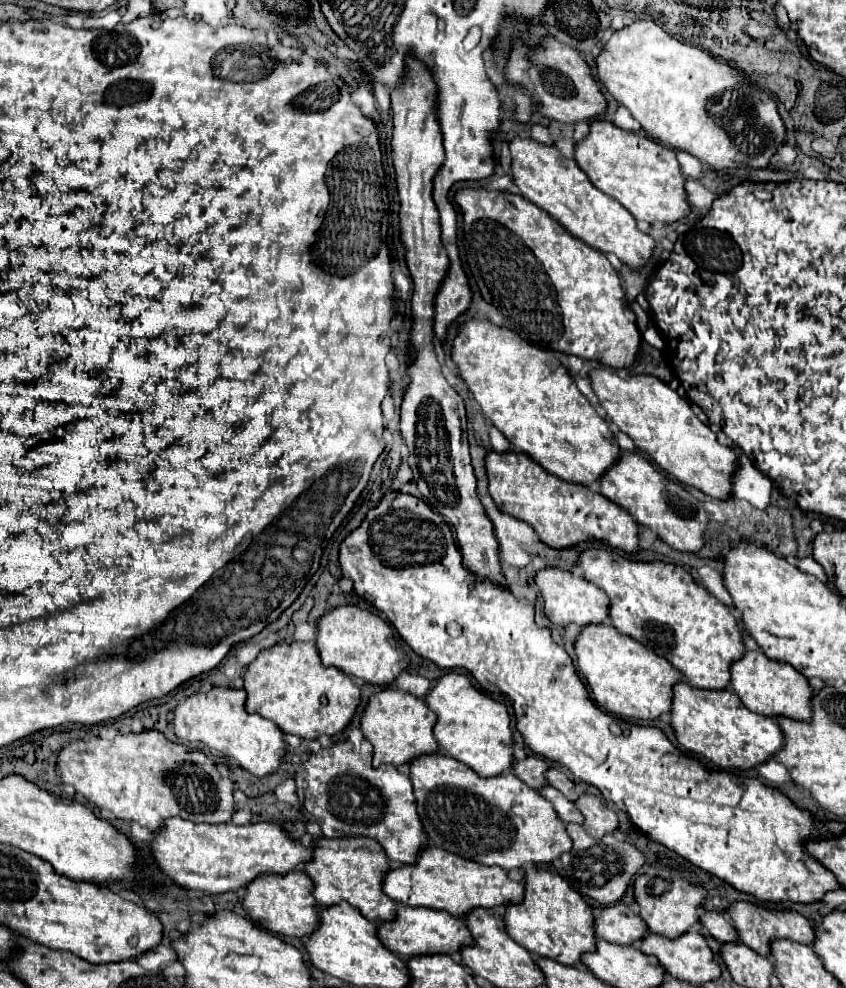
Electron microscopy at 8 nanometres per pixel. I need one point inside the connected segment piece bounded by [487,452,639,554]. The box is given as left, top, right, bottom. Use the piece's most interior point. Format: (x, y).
(562, 514)

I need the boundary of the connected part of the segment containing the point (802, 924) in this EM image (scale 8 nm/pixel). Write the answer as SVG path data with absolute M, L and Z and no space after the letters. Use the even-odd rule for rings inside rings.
M735 902L729 906L727 916L733 920L741 942L761 956L769 956L771 942L781 940L781 938L789 938L799 944L813 944L813 924L805 916L793 910L769 910L751 902Z

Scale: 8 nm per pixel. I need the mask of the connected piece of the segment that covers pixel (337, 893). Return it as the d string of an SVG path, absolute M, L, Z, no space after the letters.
M361 836L341 840L321 838L313 846L313 860L307 862L303 870L307 876L311 876L315 884L313 896L323 908L345 900L359 908L361 914L371 922L391 922L397 918L397 902L383 892L383 876L389 870L389 862L377 840Z

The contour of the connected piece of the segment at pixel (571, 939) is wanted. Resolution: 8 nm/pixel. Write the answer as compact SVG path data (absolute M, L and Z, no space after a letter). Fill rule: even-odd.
M535 866L525 870L525 900L521 904L509 904L505 910L509 936L531 954L551 958L565 966L577 966L581 962L581 954L595 952L595 918L591 906L559 874Z

